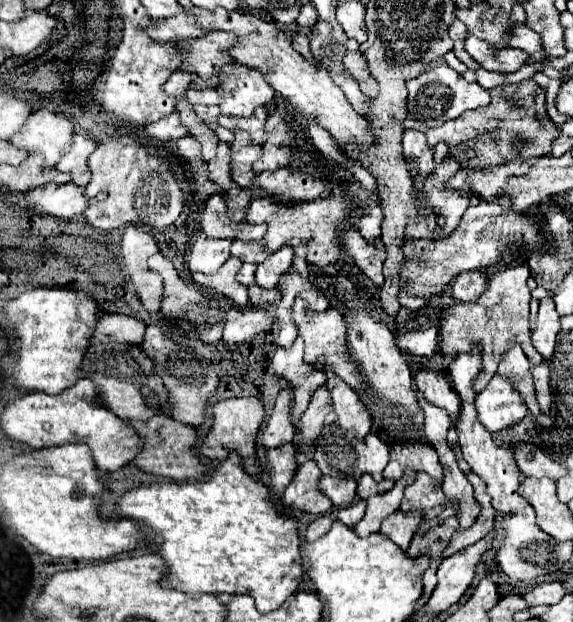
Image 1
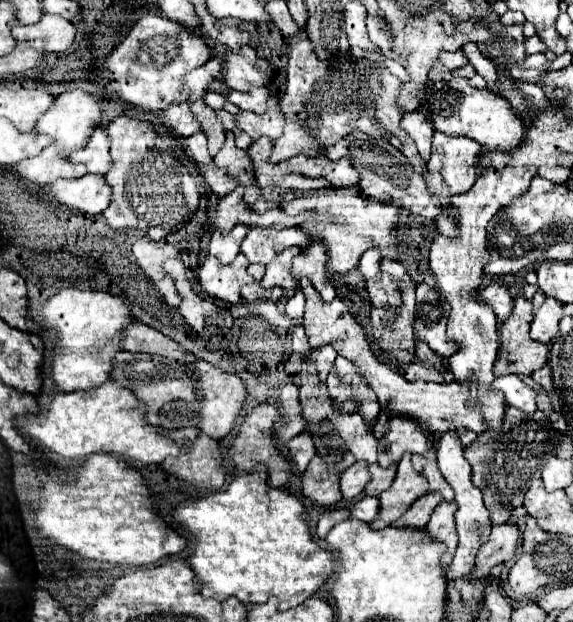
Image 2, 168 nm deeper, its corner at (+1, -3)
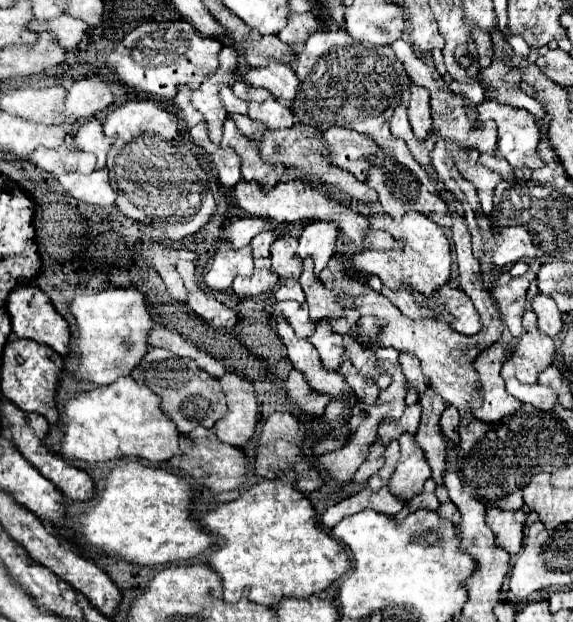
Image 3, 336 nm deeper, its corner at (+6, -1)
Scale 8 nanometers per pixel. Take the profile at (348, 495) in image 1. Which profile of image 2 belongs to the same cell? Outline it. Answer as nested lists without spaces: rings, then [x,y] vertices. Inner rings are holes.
[[[357,462],[349,470],[345,470],[343,476],[341,476],[343,500],[353,500],[353,498],[361,496],[369,478],[371,476],[369,476],[369,470],[367,470],[367,464],[363,464],[363,462]]]

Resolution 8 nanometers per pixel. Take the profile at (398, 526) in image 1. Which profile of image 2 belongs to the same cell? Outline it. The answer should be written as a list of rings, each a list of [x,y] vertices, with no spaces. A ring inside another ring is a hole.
[[[431,494],[431,496],[421,496],[397,522],[397,526],[403,526],[403,528],[417,528],[417,530],[423,530],[429,522],[429,516],[433,514],[435,506],[441,502],[441,494]]]

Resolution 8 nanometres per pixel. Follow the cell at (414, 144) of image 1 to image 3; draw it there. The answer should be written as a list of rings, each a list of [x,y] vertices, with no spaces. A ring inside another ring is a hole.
[[[410,84],[410,108],[408,120],[418,140],[426,140],[428,132],[432,130],[432,116],[430,116],[430,98],[428,90],[416,84]]]

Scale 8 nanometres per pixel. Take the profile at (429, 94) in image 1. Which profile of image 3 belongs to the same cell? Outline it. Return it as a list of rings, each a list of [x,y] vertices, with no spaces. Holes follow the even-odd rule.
[[[466,100],[466,104],[470,104],[472,108],[468,108],[468,118],[474,126],[480,126],[482,122],[486,122],[486,118],[492,118],[498,126],[498,146],[500,146],[500,156],[504,160],[508,160],[510,166],[516,166],[516,168],[522,168],[522,166],[528,166],[528,168],[540,168],[544,166],[544,160],[538,156],[538,142],[540,142],[540,128],[538,128],[538,122],[536,118],[528,112],[528,110],[520,110],[520,108],[512,108],[512,106],[506,106],[506,104],[498,104],[494,100],[484,100],[482,104],[472,104]]]

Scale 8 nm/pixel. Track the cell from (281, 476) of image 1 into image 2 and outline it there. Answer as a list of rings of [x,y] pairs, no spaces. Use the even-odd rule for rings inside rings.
[[[301,432],[299,436],[295,436],[289,444],[287,444],[287,452],[295,464],[295,468],[299,472],[305,472],[309,460],[315,456],[315,446],[311,440],[309,432]]]

